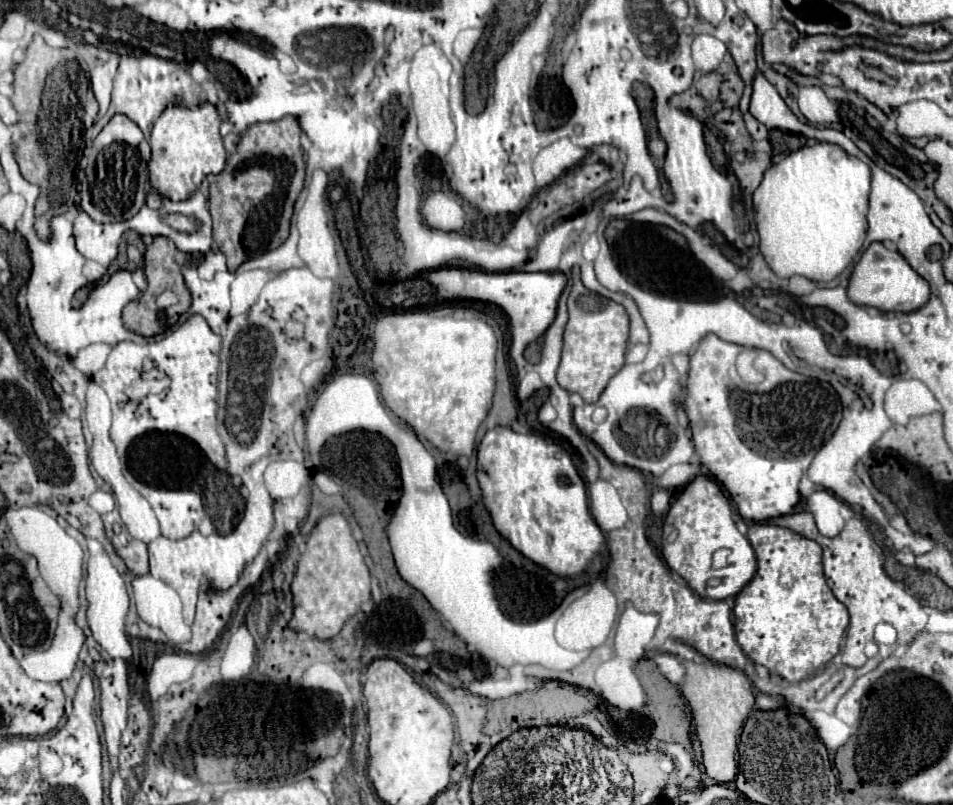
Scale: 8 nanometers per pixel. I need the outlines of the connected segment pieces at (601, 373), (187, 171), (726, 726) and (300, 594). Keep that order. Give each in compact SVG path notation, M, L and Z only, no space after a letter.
M573 268L573 290L567 300L569 322L563 336L563 354L557 370L557 382L567 392L583 396L585 402L597 402L607 382L623 368L629 342L629 316L625 306L587 290L579 280L579 268Z
M201 104L197 108L171 106L167 108L151 130L151 162L149 162L149 182L165 198L179 202L189 198L197 186L205 180L209 172L221 172L227 160L227 152L219 134L219 116L213 104Z
M683 660L683 666L685 680L681 684L681 694L689 702L693 712L695 734L703 750L705 772L717 782L731 782L737 774L737 738L747 714L755 704L751 680L741 670L723 664L693 664Z
M341 514L323 516L307 538L307 548L299 558L291 582L295 612L289 628L319 640L331 640L341 632L343 624L357 614L359 606L371 598L369 582L369 570L355 538L351 536L347 520Z

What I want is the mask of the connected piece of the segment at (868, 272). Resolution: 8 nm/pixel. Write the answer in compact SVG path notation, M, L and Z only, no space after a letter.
M873 242L855 264L847 294L849 300L859 306L873 306L883 312L911 312L927 302L929 282L921 278L899 252L885 248L883 242Z

